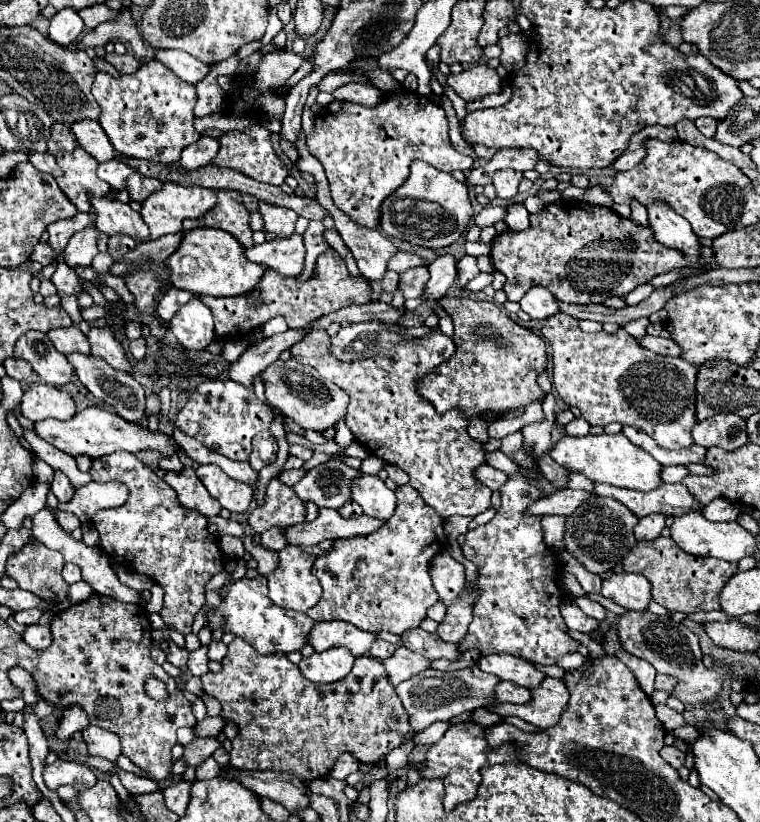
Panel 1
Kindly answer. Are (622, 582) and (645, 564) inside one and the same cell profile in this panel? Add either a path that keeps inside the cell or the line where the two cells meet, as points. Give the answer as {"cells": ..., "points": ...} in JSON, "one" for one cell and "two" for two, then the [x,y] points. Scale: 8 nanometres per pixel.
{"cells":"two","points":[[625,572],[638,573],[644,575],[649,580],[649,583],[651,583],[652,599]]}

